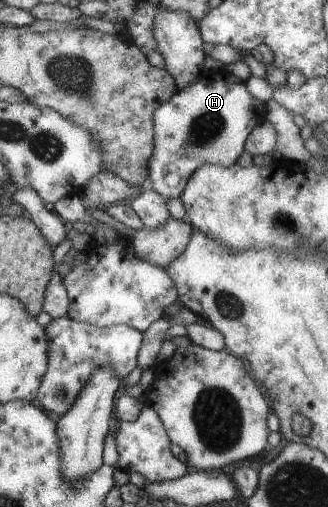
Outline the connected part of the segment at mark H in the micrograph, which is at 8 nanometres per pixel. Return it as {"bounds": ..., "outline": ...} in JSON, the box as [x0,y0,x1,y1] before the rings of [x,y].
{"bounds":[147,68,265,199],"outline":[[[225,68],[216,71],[204,71],[192,85],[184,89],[176,89],[168,101],[158,105],[152,113],[154,139],[152,139],[152,155],[147,161],[147,187],[154,190],[164,199],[180,197],[190,174],[200,165],[232,165],[242,151],[245,139],[258,123],[264,121],[265,102],[252,97],[241,82],[227,72]]]}

